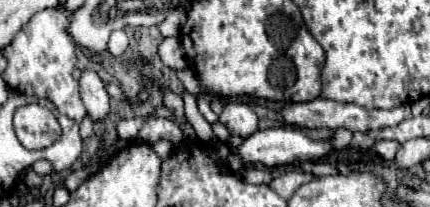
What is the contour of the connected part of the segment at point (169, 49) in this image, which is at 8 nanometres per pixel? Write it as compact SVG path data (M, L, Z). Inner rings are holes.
M163 38L163 42L159 44L159 58L165 66L169 66L173 70L179 70L179 68L187 66L185 52L183 52L183 46L181 46L179 38Z

